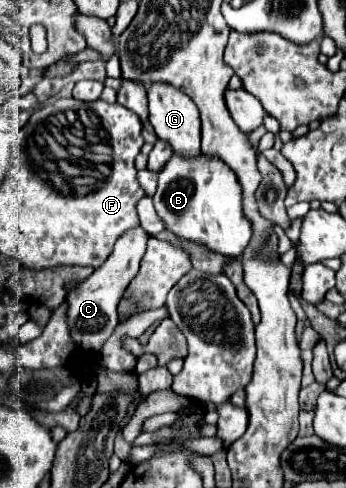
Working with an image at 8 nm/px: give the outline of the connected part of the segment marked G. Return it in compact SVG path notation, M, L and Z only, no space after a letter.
M162 83L148 85L146 95L148 95L148 113L150 113L148 119L156 135L168 141L174 147L174 151L180 155L198 155L200 153L200 117L194 101L190 101L190 97L184 97L180 89L174 89L174 85L162 85Z

